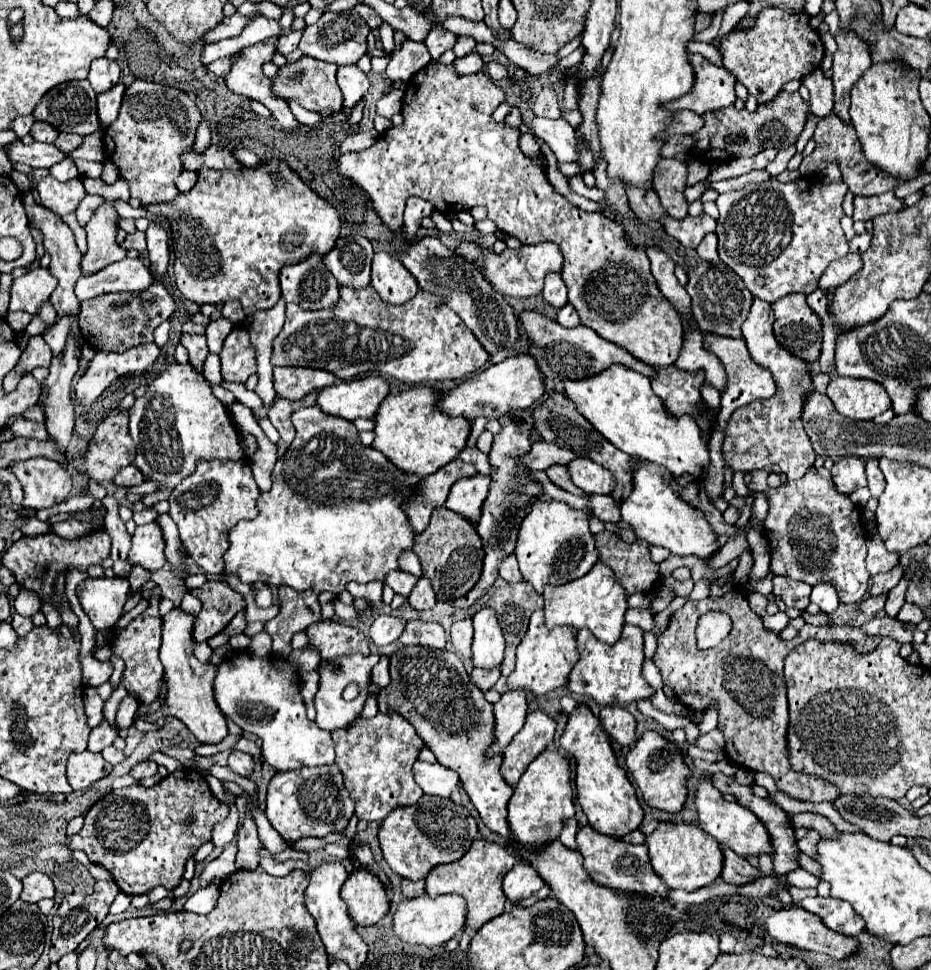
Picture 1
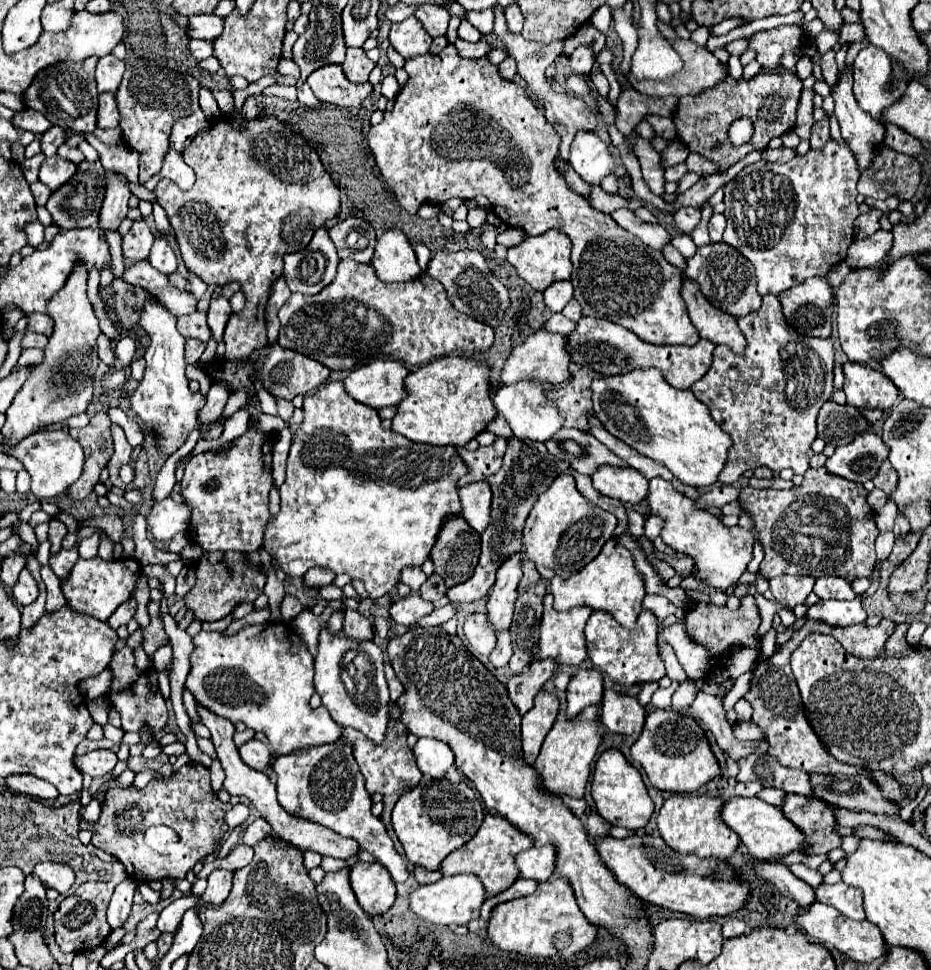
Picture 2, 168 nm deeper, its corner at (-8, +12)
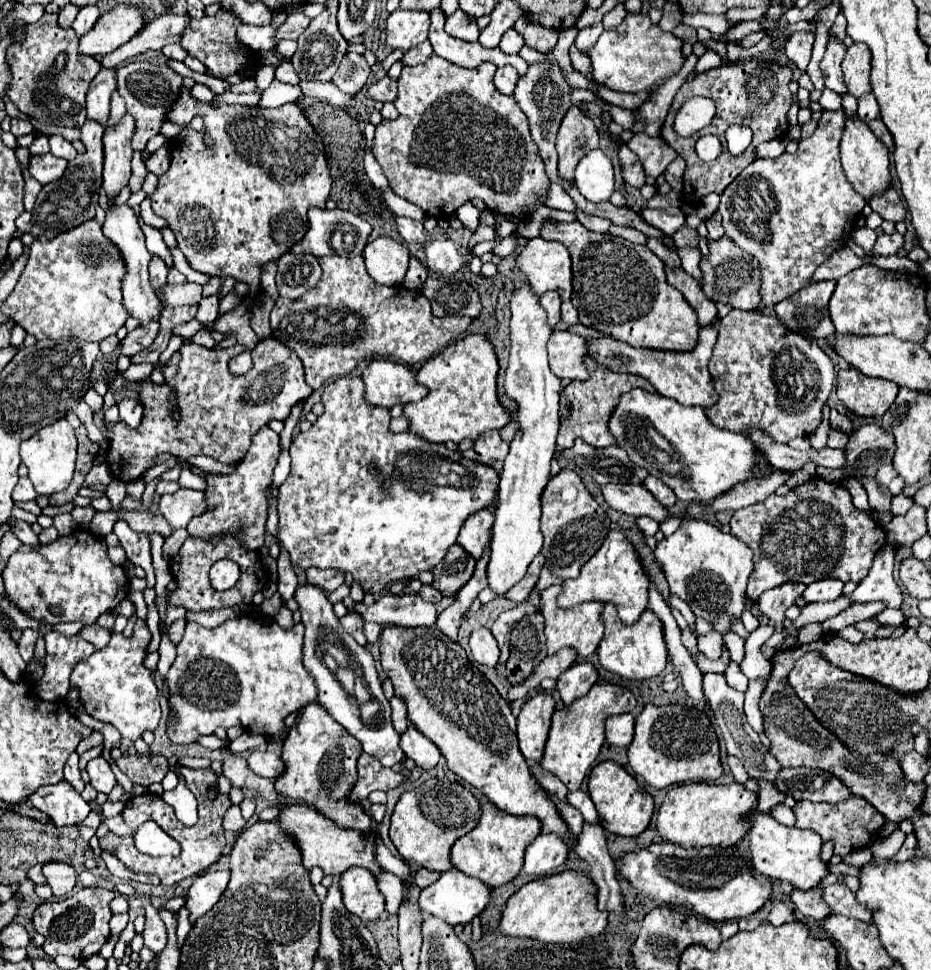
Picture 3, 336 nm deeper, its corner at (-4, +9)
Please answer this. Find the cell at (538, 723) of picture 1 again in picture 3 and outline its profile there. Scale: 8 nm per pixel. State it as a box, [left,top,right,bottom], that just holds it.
[517,693,555,763]

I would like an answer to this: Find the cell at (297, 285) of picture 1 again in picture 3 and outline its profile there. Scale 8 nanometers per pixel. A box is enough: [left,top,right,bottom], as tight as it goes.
[277,253,321,299]

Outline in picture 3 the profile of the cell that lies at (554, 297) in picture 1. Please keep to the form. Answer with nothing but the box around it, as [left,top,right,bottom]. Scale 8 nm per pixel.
[541,291,561,329]

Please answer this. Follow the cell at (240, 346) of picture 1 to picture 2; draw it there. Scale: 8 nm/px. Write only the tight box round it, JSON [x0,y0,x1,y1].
[153,118,341,360]

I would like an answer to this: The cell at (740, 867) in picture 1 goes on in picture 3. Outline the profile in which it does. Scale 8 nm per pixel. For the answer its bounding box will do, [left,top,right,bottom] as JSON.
[791,889,831,921]

